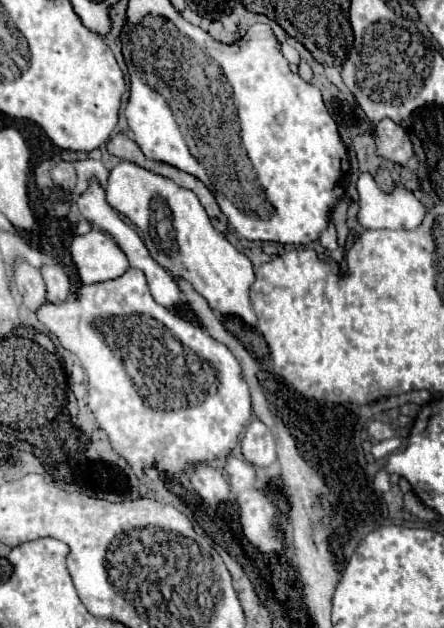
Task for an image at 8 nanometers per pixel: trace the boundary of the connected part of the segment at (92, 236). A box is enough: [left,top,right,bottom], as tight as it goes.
[69,229,129,285]

